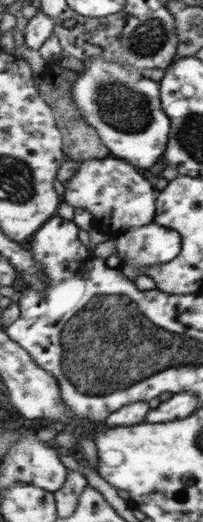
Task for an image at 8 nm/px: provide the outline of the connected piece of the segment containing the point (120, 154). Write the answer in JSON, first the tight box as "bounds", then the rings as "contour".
{"bounds":[73,54,170,170],"contour":[[[102,54],[85,59],[84,65],[73,89],[74,104],[83,119],[95,128],[102,143],[110,147],[112,157],[133,164],[137,170],[153,167],[170,138],[168,114],[161,110],[159,100],[159,82],[121,63],[107,61]]]}

